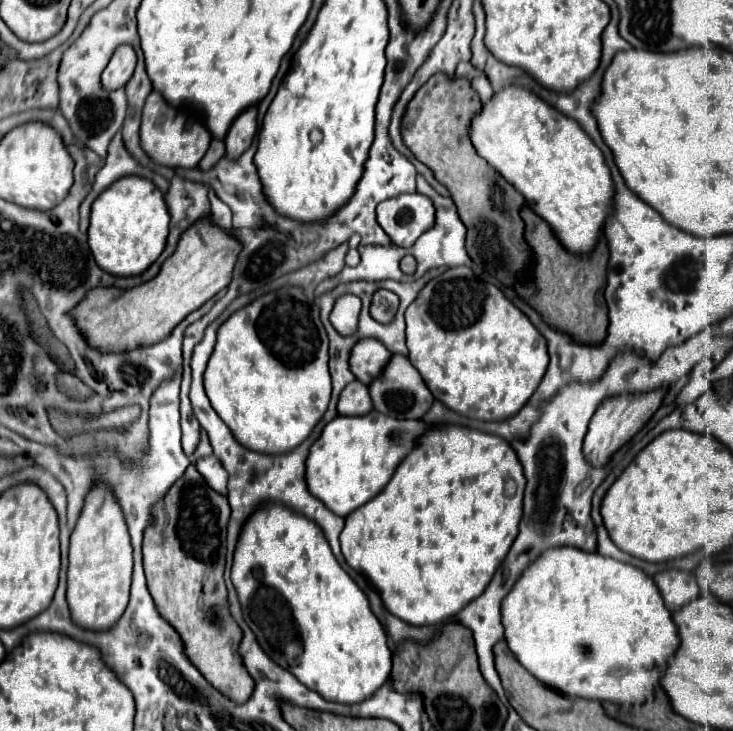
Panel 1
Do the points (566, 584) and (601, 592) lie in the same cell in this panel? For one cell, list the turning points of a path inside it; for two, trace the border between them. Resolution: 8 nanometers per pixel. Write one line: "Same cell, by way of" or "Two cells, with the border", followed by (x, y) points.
Same cell, by way of (595, 586)

